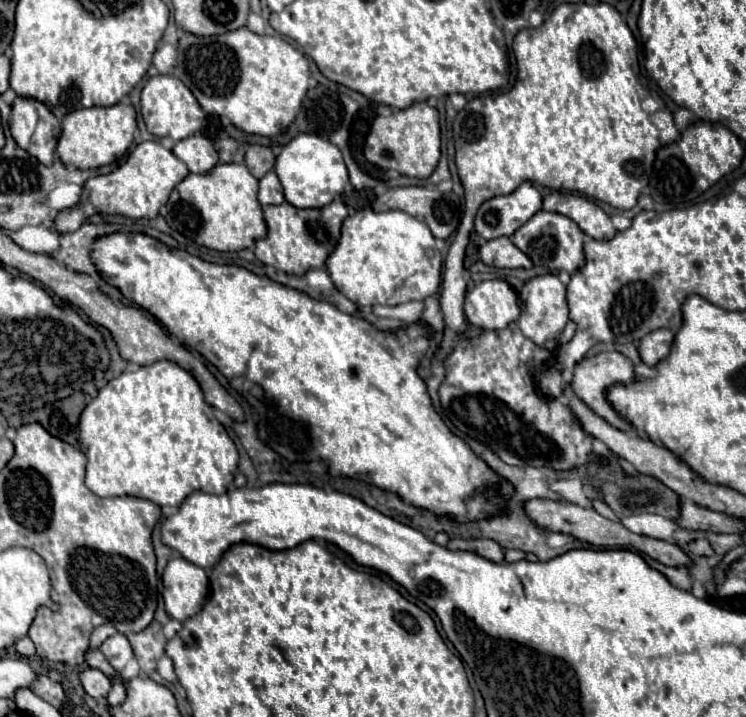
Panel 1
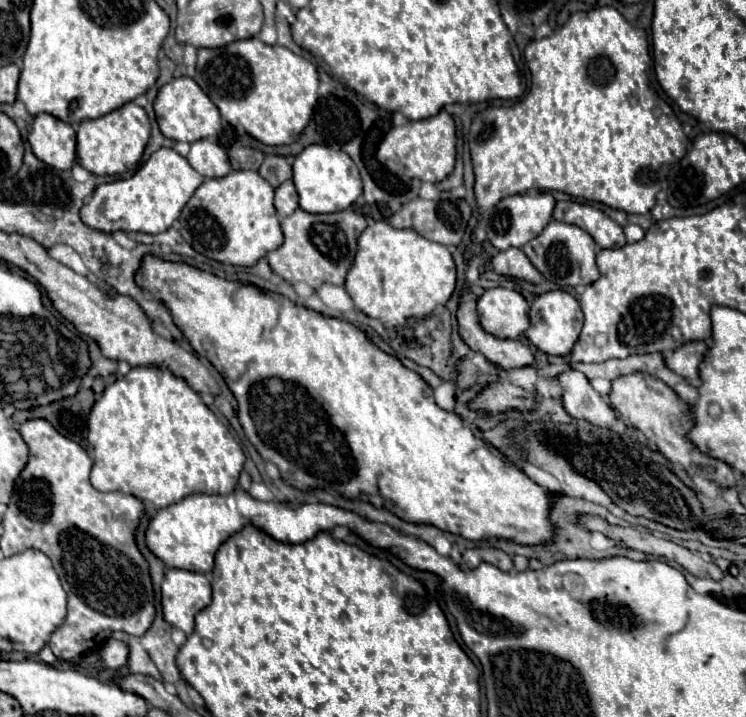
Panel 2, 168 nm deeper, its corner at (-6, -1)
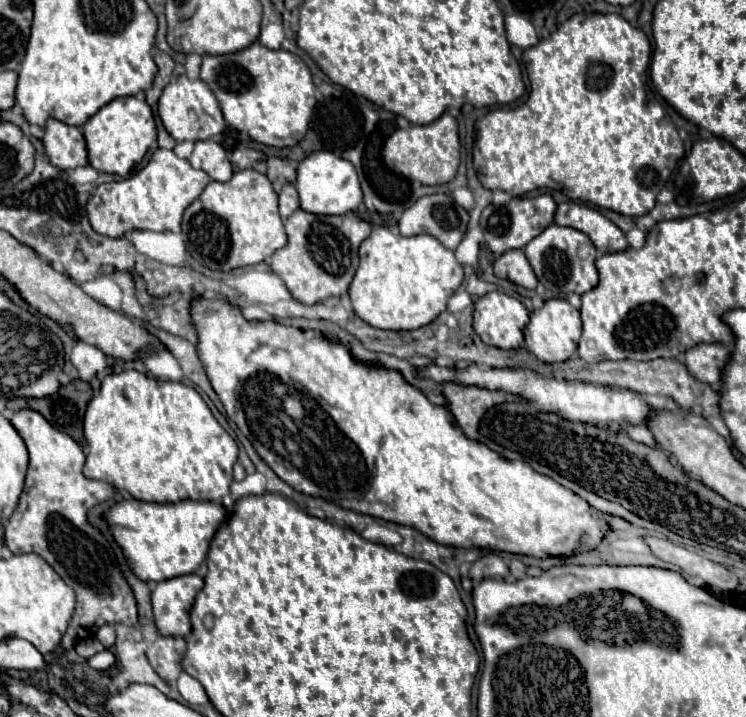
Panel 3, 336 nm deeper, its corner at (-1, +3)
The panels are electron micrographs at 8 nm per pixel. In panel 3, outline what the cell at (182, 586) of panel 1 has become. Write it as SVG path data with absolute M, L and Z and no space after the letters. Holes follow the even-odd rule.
M183 574L157 582L151 602L155 624L163 636L187 636L191 632L189 610L201 588L203 578L197 574Z

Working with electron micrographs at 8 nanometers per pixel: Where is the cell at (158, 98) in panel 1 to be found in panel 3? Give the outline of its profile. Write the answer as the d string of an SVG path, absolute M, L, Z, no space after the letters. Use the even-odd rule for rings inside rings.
M179 76L163 88L163 94L159 98L159 118L165 126L165 130L177 142L207 140L225 130L225 120L223 120L215 94L207 88L207 84L203 80L189 80L187 76Z

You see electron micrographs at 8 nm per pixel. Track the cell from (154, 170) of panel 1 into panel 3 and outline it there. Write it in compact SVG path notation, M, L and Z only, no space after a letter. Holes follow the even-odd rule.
M159 148L153 152L147 166L131 178L97 186L93 198L87 202L87 218L95 232L113 238L129 230L181 232L183 210L199 198L207 184L209 176L203 170L195 170L187 160L177 158L173 150Z

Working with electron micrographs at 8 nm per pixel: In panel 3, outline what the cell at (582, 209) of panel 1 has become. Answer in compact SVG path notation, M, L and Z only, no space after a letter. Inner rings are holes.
M559 204L555 212L555 222L559 226L569 226L587 234L599 252L621 252L629 246L625 234L611 220L585 204Z

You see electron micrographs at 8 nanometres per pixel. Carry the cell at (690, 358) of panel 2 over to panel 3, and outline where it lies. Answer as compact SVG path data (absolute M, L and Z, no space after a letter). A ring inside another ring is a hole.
M719 342L713 344L697 344L685 350L685 368L691 376L701 382L715 384L721 378L721 370L729 358L729 348Z

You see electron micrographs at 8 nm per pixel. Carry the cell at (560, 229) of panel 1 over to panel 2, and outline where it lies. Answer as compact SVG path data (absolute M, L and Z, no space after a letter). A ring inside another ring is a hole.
M552 220L548 228L544 228L544 232L536 236L536 240L530 240L522 250L536 266L536 270L558 288L588 286L600 278L600 272L596 268L596 252L598 252L596 242L586 230L578 226Z

